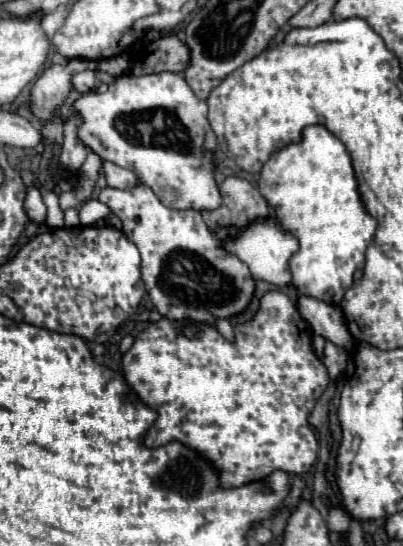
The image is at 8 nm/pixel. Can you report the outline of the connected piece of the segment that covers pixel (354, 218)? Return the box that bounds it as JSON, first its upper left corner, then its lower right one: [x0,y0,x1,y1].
[258,126,376,306]

